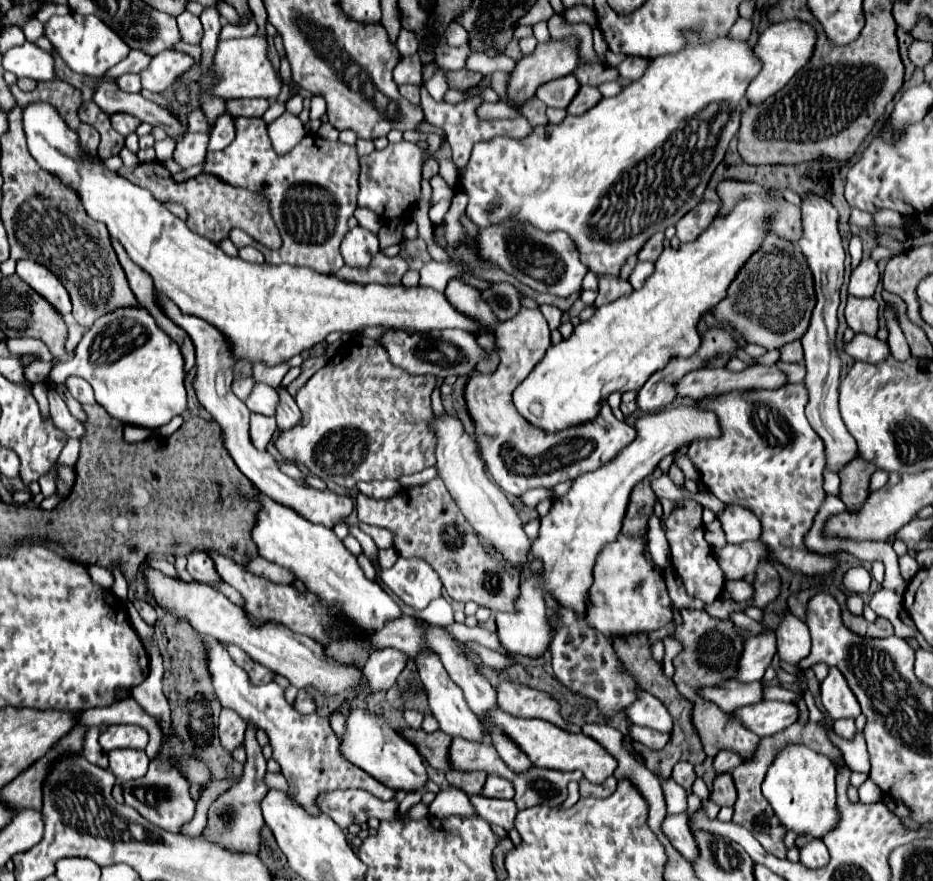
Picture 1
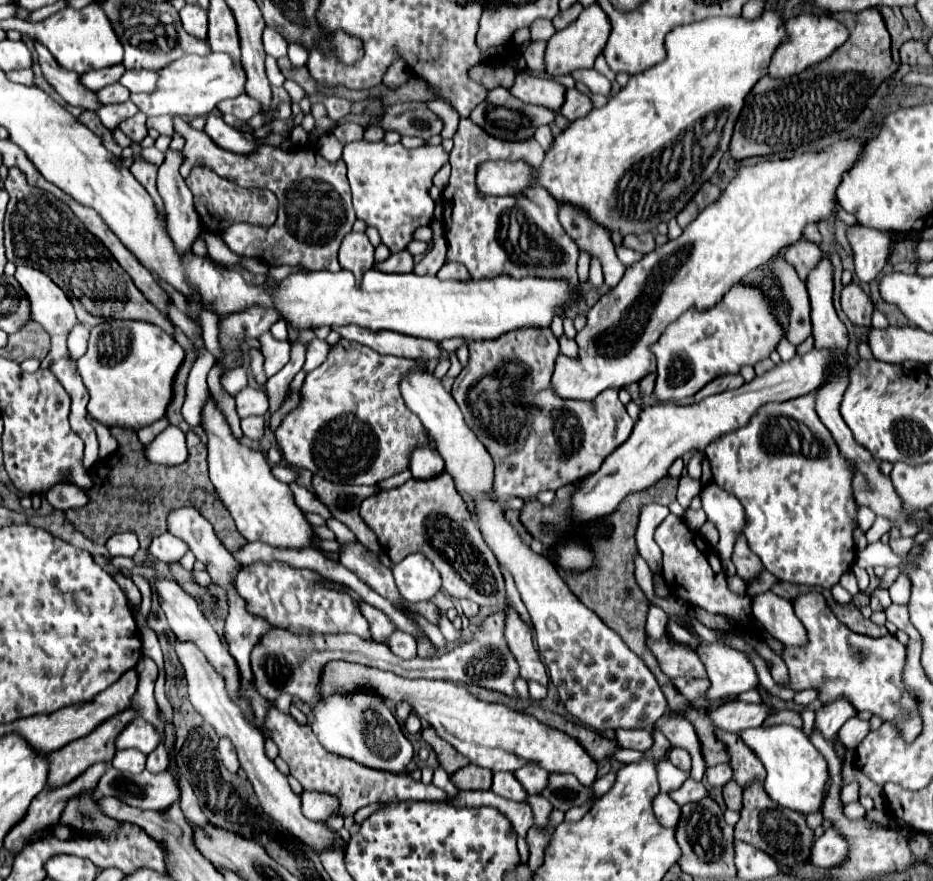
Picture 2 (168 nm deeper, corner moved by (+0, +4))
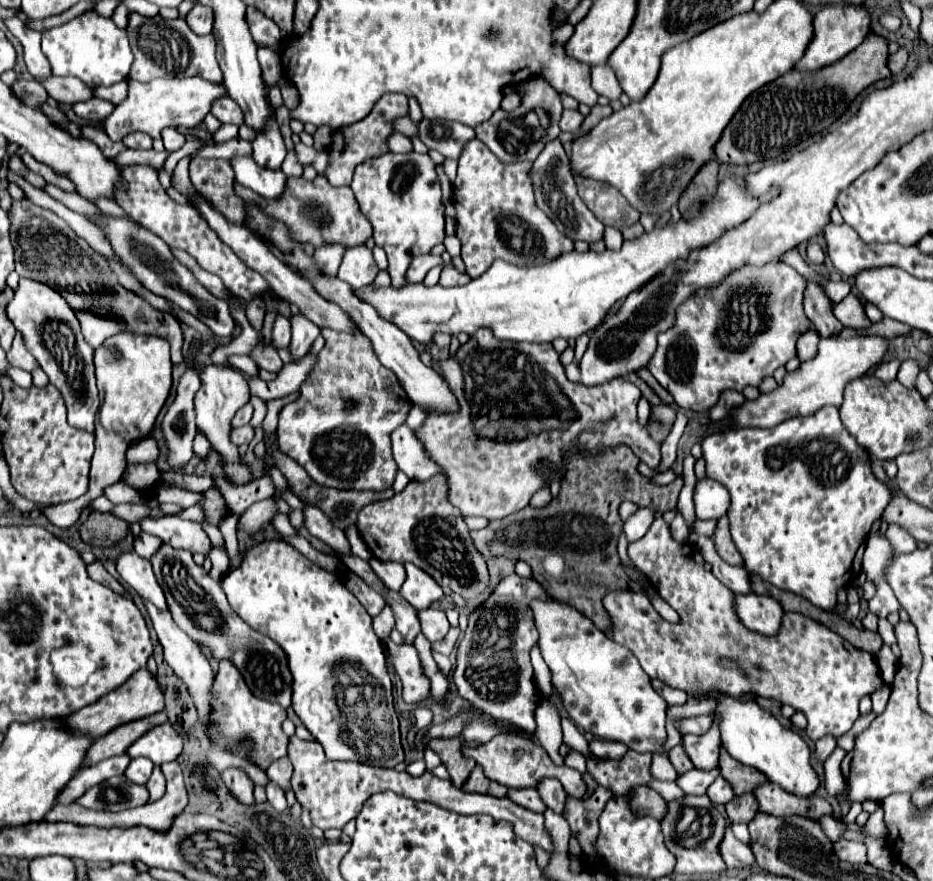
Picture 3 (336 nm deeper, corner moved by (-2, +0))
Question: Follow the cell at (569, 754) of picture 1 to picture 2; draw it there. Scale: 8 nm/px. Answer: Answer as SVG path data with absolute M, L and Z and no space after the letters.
M347 661L327 663L321 671L321 681L323 681L323 693L349 693L355 689L371 689L385 699L393 699L395 703L407 701L421 719L429 721L435 727L435 731L439 733L441 739L451 743L459 753L469 757L471 763L475 763L479 767L485 767L491 771L515 773L517 769L521 769L527 763L537 763L543 769L547 769L549 773L571 773L585 787L591 787L595 781L597 763L587 755L587 751L575 739L539 723L531 715L523 715L523 713L513 711L505 705L491 705L491 703L479 701L465 689L465 685L457 685L451 681L431 681L431 679L405 679L405 677L399 677L389 671L379 671L379 669L371 669L371 667L363 667L363 665L347 663Z

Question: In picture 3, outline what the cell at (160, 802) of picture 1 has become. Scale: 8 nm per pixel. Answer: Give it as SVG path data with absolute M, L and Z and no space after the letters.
M111 777L101 785L89 789L77 799L79 805L95 811L123 811L131 807L145 805L149 801L149 791L145 785L137 785L121 777Z

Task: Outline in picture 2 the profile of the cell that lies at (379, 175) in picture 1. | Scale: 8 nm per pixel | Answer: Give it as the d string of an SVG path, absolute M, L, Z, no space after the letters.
M361 139L345 145L343 161L349 171L357 219L375 227L391 253L403 251L413 241L419 227L433 223L435 203L429 197L429 189L433 185L433 175L449 161L449 153L441 145L407 149L401 143L387 145L385 141L369 143Z

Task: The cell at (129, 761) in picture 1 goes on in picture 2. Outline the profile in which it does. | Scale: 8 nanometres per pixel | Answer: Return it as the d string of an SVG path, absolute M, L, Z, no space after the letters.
M125 749L125 751L117 751L111 763L115 769L129 771L129 773L141 773L145 769L145 755L139 753L137 749Z

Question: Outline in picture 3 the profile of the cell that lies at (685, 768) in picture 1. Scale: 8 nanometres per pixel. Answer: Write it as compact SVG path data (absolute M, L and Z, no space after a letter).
M677 745L677 747L673 747L673 749L669 751L669 761L673 763L673 767L675 767L675 771L677 771L679 775L685 773L685 771L691 771L691 769L693 769L691 759L687 757L687 753L683 751L681 745Z

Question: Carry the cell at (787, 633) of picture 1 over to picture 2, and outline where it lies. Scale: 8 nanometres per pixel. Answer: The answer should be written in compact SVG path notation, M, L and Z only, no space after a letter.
M767 591L751 599L753 617L783 645L805 645L807 633L795 617L791 601Z

